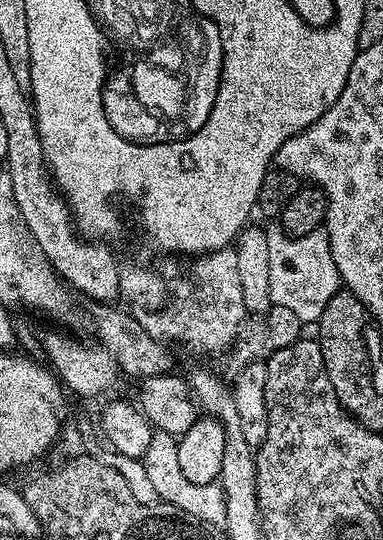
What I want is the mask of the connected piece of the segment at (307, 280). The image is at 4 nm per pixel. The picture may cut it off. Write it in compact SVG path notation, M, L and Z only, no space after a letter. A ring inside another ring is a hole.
M279 227L267 230L270 251L270 299L273 306L294 311L303 323L319 322L326 303L341 292L342 282L334 255L330 251L327 232L317 231L301 237L289 237Z

